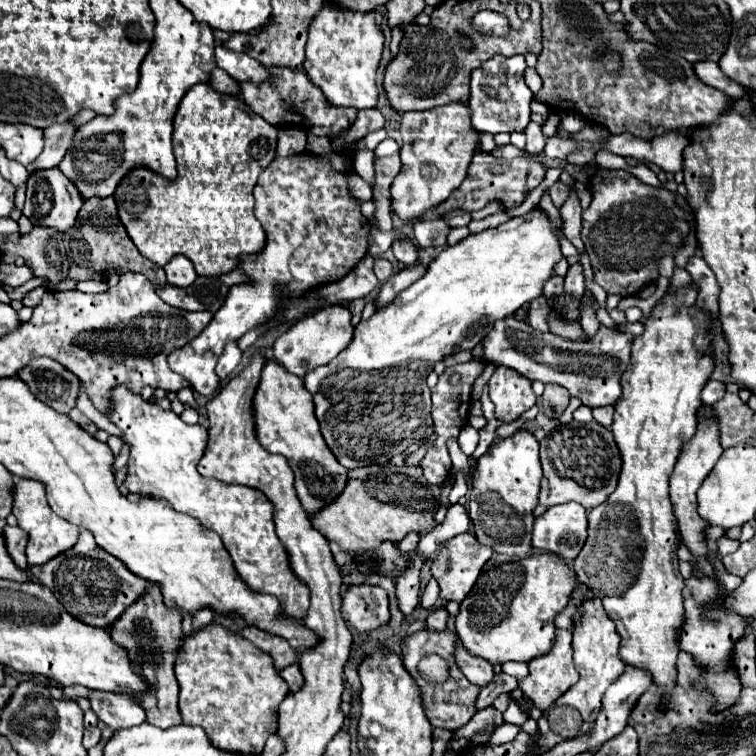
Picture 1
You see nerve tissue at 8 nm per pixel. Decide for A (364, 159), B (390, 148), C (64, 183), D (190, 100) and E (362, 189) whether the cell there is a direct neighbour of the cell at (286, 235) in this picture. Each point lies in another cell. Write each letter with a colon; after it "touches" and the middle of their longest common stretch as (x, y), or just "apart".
A: touches (355, 154)
B: touches (381, 141)
C: apart
D: touches (255, 216)
E: touches (350, 190)

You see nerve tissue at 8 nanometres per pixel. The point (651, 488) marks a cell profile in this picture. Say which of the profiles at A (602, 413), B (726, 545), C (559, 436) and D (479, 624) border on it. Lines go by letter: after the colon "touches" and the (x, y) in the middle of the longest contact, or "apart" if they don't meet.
A: touches (612, 416)
B: apart
C: touches (619, 471)
D: touches (574, 571)

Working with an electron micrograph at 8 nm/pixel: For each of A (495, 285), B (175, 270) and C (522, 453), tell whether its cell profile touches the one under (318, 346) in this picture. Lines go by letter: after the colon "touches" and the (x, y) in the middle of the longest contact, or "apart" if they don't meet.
A: touches (332, 358)
B: apart
C: apart

